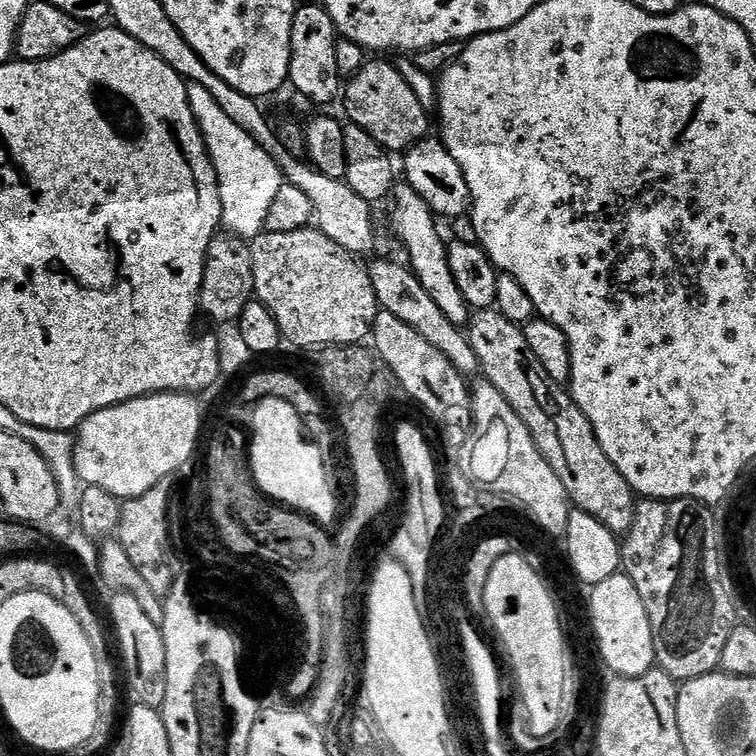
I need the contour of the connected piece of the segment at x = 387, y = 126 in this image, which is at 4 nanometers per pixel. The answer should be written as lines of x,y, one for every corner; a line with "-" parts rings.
372,58
343,85
342,105
347,119
362,126
374,142
378,142
392,154
404,154
420,140
429,135
428,118
430,112
421,102
395,63
387,64
387,59

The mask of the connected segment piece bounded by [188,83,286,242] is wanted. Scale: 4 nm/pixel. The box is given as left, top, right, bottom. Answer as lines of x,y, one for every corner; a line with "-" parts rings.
189,83
188,101
218,178
218,194
222,198
220,223
229,233
251,242
264,231
270,205
286,182
284,175
274,158
270,158
270,154
266,154
266,150
262,150
262,146
258,146
258,142
254,142
254,138
246,134
246,130
241,130
222,111
218,102
214,102
214,95
205,86

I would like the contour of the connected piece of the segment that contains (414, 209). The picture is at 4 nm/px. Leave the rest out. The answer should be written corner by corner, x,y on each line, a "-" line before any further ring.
405,182
397,183
392,189
391,204
392,232
400,239
400,244
408,255
408,267
420,278
422,286
426,286
426,294
434,298
434,303
440,307
442,314
446,314
446,318
450,318
456,328
463,329
469,323
470,309
466,298
462,298
462,290
458,290
454,283
454,274
450,274
448,244
436,229
437,217
433,215
430,206

